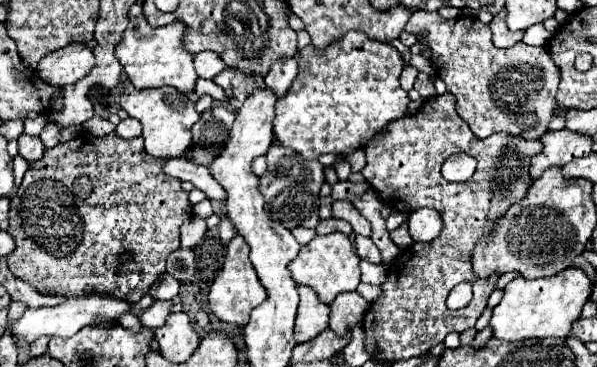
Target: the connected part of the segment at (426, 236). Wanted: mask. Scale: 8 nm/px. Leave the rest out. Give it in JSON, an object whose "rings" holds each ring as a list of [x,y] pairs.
{"rings":[[[428,207],[412,211],[408,217],[408,225],[410,225],[410,235],[414,241],[432,241],[442,231],[440,213]]]}

